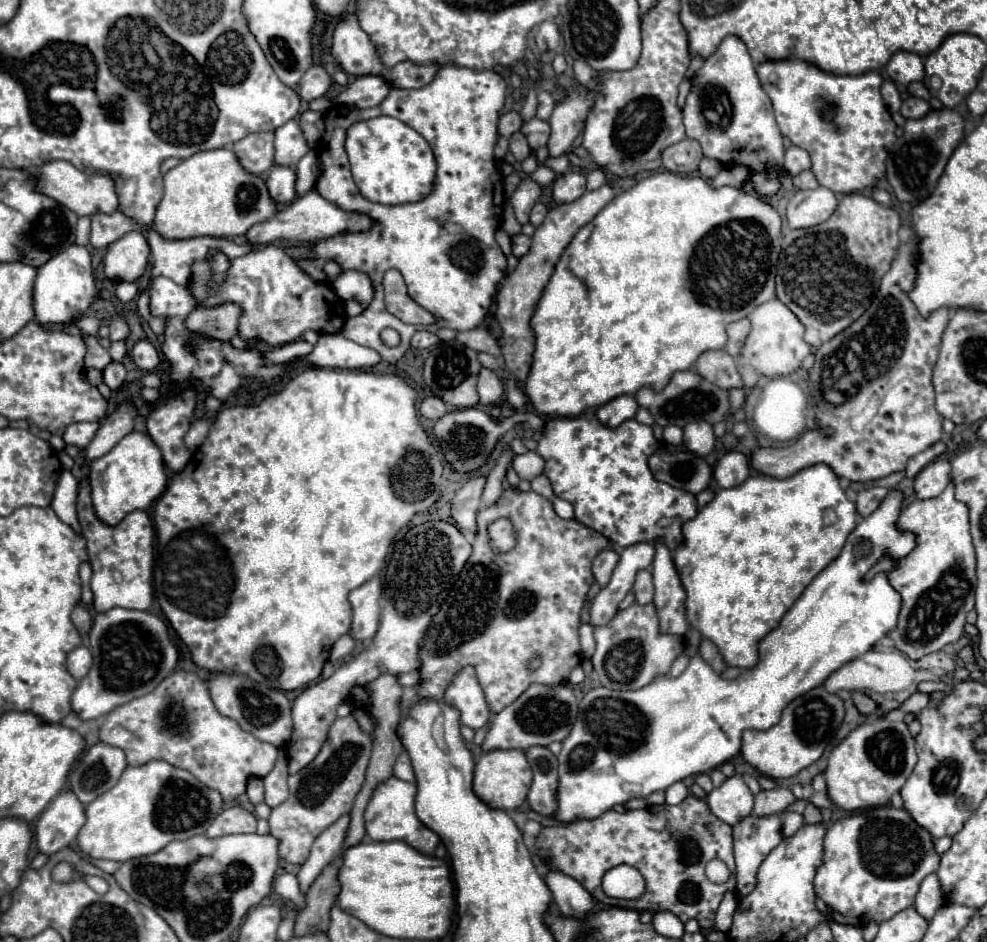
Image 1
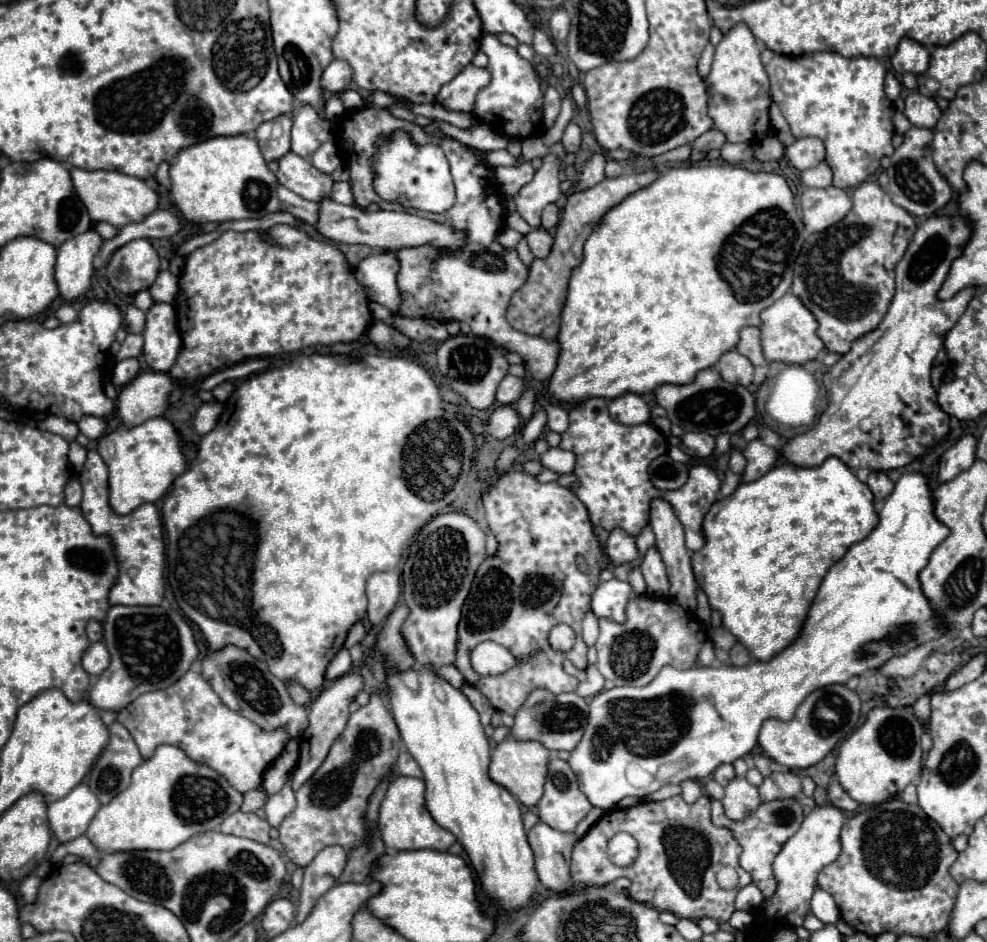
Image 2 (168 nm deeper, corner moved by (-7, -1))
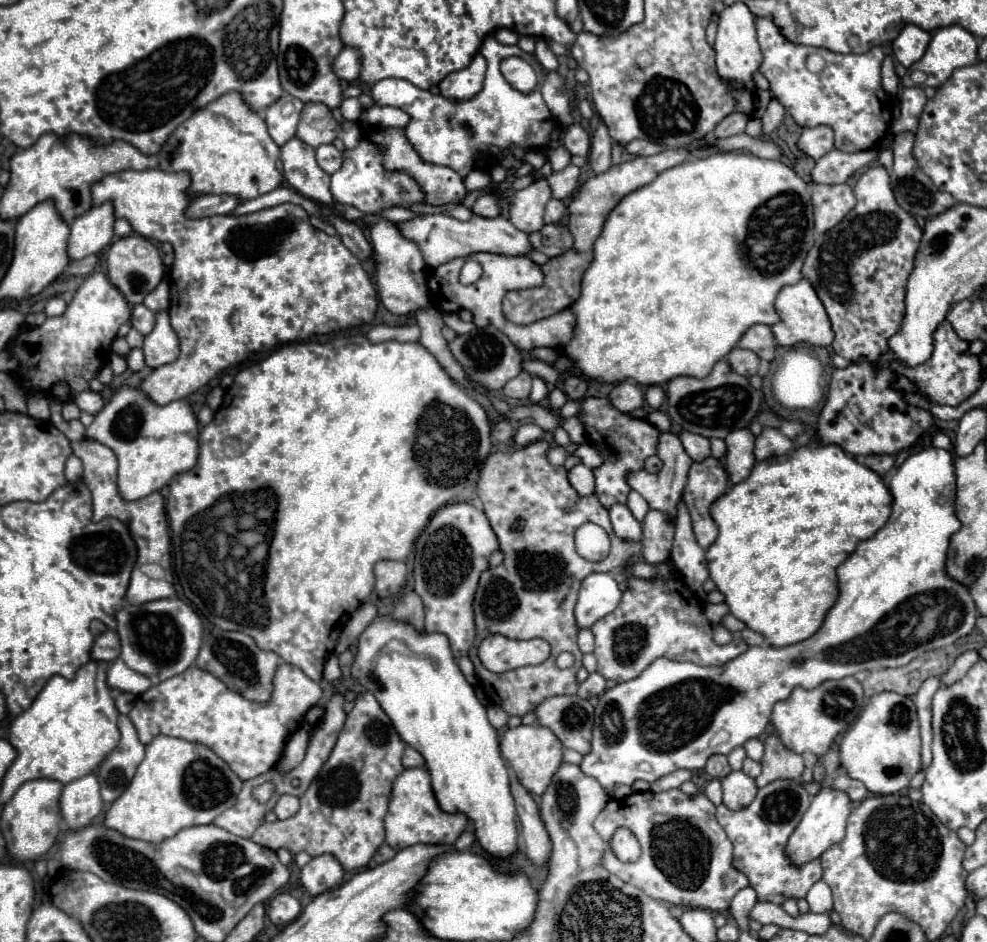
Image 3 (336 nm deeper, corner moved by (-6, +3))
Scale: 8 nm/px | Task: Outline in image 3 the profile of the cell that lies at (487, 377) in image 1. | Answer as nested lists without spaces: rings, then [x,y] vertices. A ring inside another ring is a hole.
[[[522,371],[520,375],[516,375],[514,379],[510,379],[510,381],[504,385],[502,393],[504,393],[506,397],[512,397],[512,399],[528,399],[528,395],[530,395],[530,383],[532,383],[530,373]]]

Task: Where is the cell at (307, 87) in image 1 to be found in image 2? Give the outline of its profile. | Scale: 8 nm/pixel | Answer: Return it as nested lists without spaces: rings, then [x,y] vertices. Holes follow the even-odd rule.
[[[333,59],[329,63],[329,67],[323,71],[321,85],[323,85],[325,91],[341,93],[349,87],[351,81],[353,81],[353,69],[349,67],[349,63],[345,63],[341,59]]]

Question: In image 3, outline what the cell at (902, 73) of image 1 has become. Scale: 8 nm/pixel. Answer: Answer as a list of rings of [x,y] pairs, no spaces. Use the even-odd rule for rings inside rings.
[[[908,25],[900,31],[900,35],[892,43],[894,59],[904,67],[910,67],[924,55],[928,43],[930,43],[930,33],[926,33],[916,25]]]

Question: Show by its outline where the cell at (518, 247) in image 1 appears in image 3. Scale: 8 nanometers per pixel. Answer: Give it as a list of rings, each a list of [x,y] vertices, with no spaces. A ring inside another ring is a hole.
[[[544,225],[540,231],[530,233],[528,239],[536,251],[542,251],[548,257],[562,255],[572,247],[572,235],[562,225]]]

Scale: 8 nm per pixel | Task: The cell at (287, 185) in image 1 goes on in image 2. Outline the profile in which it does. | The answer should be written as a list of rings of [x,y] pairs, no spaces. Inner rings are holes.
[[[289,151],[279,159],[277,179],[281,185],[289,187],[303,199],[321,201],[331,197],[331,185],[333,185],[331,175],[317,171],[317,167],[313,167],[309,159],[293,155],[293,151]]]

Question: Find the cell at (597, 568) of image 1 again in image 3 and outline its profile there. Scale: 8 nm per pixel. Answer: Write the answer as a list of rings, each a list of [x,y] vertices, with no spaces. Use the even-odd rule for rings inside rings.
[[[616,505],[610,509],[610,521],[614,527],[616,537],[624,539],[624,541],[640,541],[642,539],[642,523],[638,523],[634,519],[634,515],[630,513],[630,509],[626,505]]]

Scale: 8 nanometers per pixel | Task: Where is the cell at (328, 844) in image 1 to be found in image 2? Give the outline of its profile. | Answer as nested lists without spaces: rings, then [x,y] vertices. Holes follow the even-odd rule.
[[[333,845],[317,853],[317,857],[305,867],[305,881],[301,885],[301,897],[295,921],[301,923],[315,907],[317,899],[337,885],[337,879],[347,863],[347,853],[343,847]]]

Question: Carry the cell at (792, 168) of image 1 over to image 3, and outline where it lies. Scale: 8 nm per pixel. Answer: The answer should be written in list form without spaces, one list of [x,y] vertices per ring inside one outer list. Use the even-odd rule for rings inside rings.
[[[826,125],[804,129],[796,145],[798,145],[798,149],[804,155],[808,155],[808,157],[812,157],[816,161],[816,159],[820,159],[822,155],[826,155],[834,147],[832,129],[826,127]]]

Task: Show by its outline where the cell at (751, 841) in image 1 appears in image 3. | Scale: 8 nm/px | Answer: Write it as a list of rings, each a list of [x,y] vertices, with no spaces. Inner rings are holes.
[[[776,781],[762,787],[756,799],[740,811],[730,811],[726,805],[716,807],[716,819],[720,827],[734,843],[734,867],[748,877],[750,887],[758,893],[758,901],[782,905],[788,897],[802,899],[806,897],[808,889],[822,879],[822,867],[818,859],[806,863],[804,867],[794,867],[784,853],[788,837],[800,823],[808,805],[810,795],[800,783]]]

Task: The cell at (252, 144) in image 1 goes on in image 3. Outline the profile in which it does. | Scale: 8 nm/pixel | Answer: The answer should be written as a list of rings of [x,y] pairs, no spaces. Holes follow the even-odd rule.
[[[284,95],[264,111],[264,121],[268,125],[268,133],[278,147],[282,147],[286,141],[290,141],[296,135],[302,107],[304,107],[304,103],[300,103],[300,99],[292,99],[292,95]],[[286,103],[292,103],[290,113],[284,111]]]

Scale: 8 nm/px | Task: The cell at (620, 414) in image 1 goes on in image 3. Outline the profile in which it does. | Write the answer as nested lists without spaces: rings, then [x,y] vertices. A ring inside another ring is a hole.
[[[624,381],[614,385],[614,389],[610,391],[610,401],[620,413],[632,413],[644,405],[644,395],[634,383]]]

